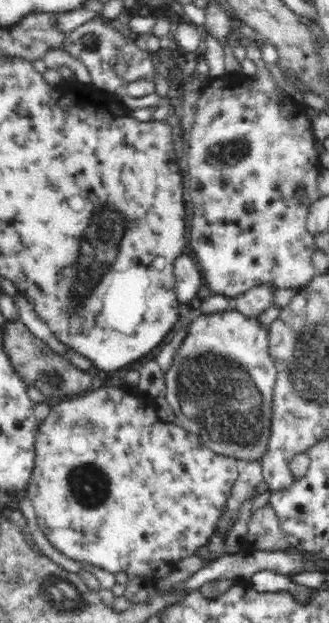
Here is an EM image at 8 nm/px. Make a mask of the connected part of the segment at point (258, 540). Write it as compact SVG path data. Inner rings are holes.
M269 502L252 512L248 523L248 534L243 538L243 546L245 544L249 544L249 546L260 551L291 549L289 541L287 541L287 534L279 525L279 517Z

